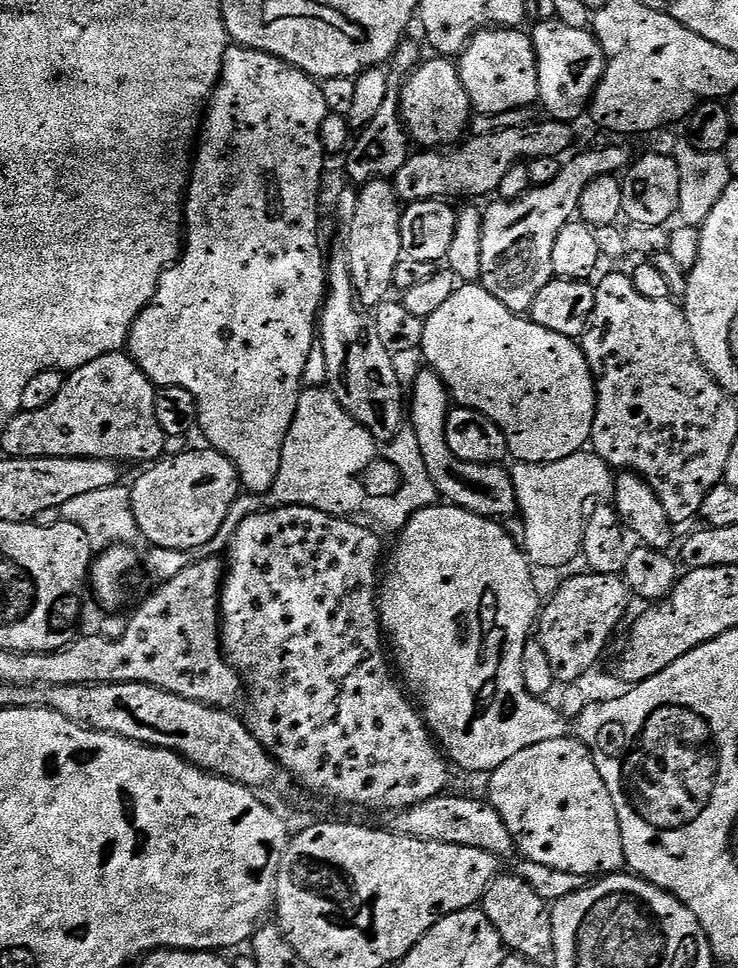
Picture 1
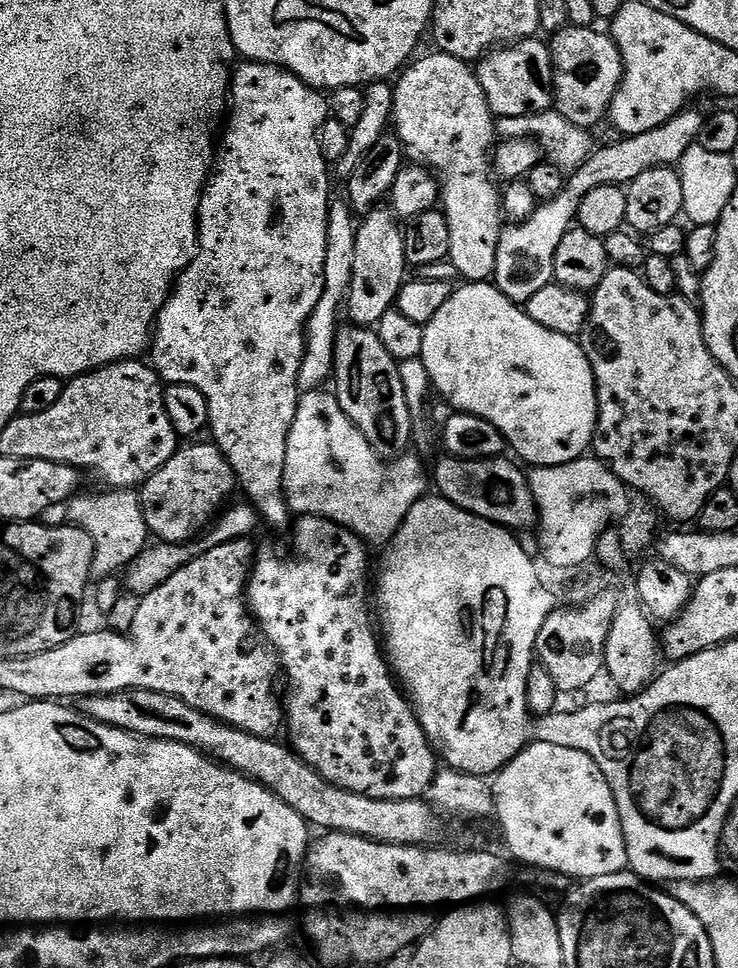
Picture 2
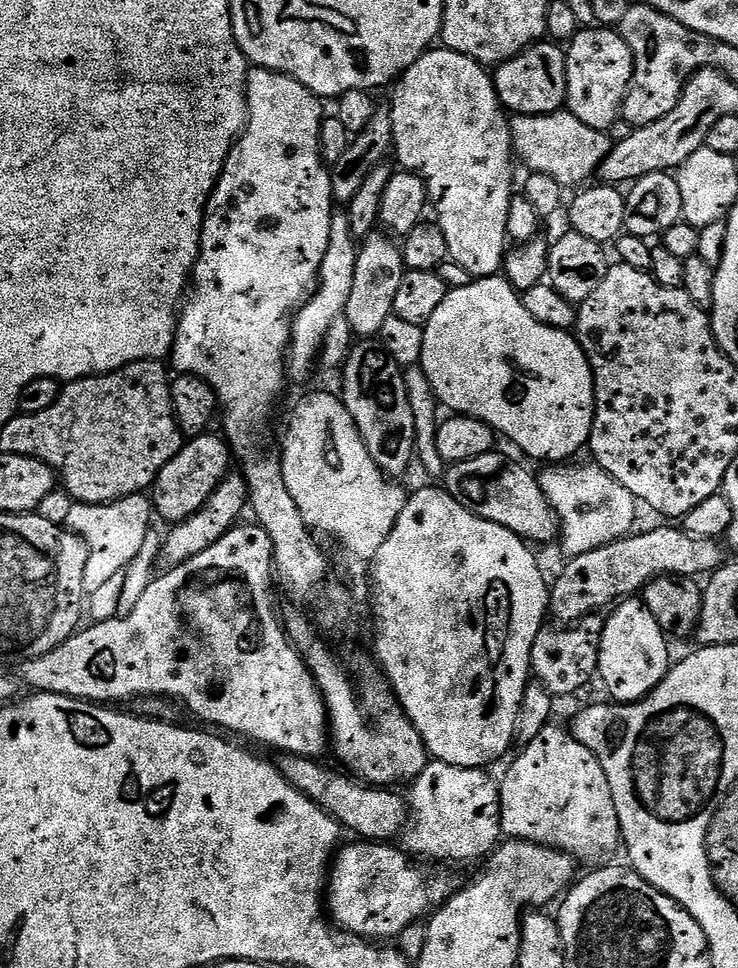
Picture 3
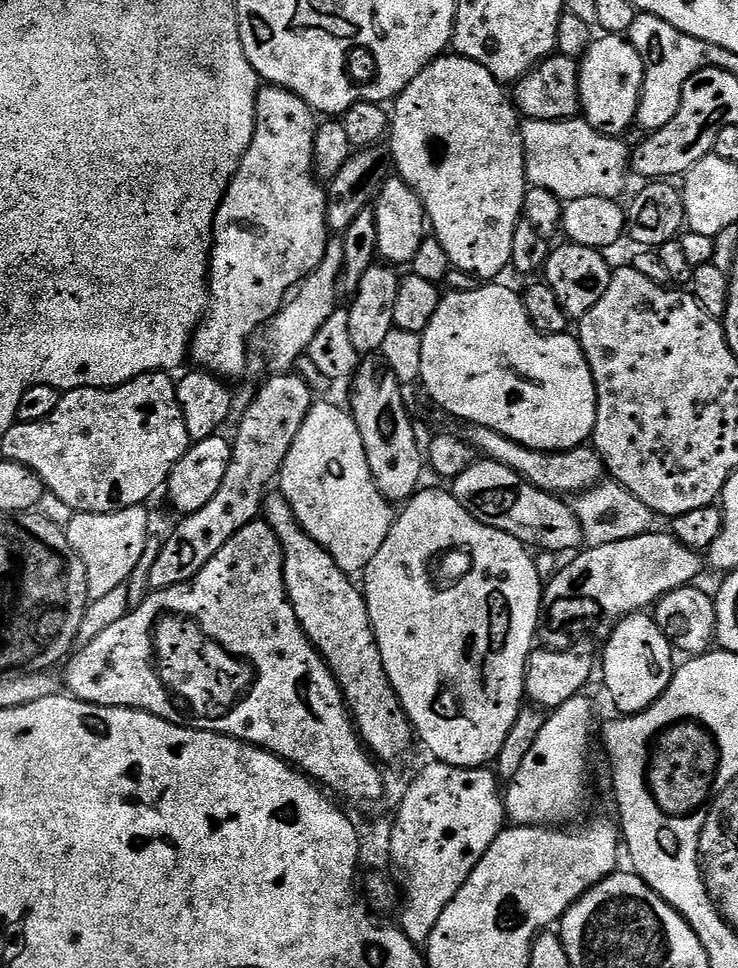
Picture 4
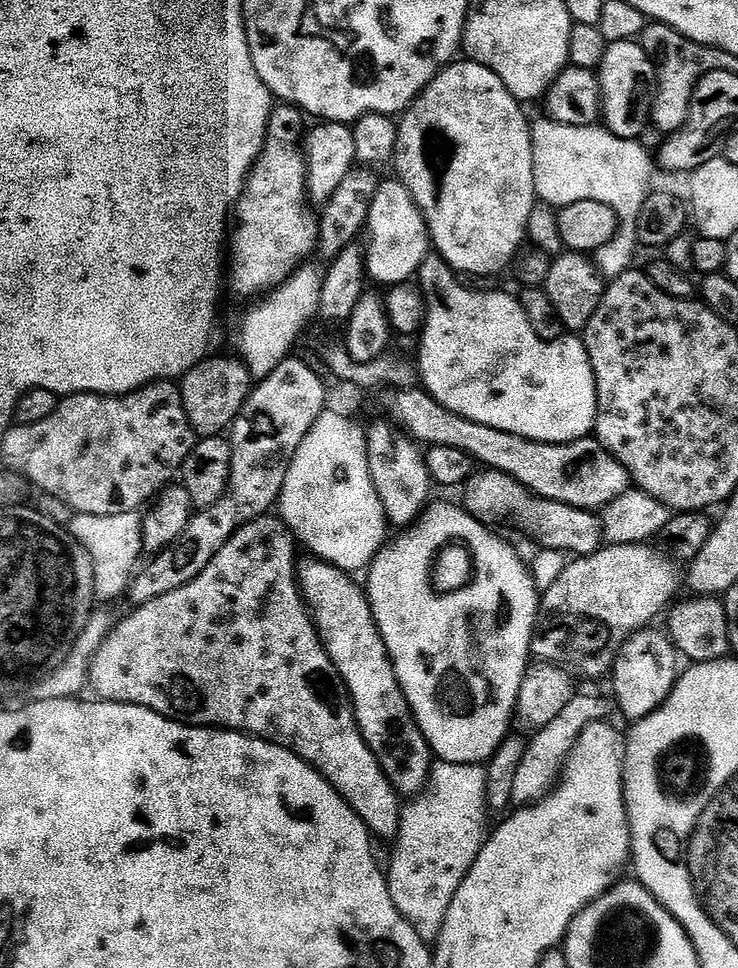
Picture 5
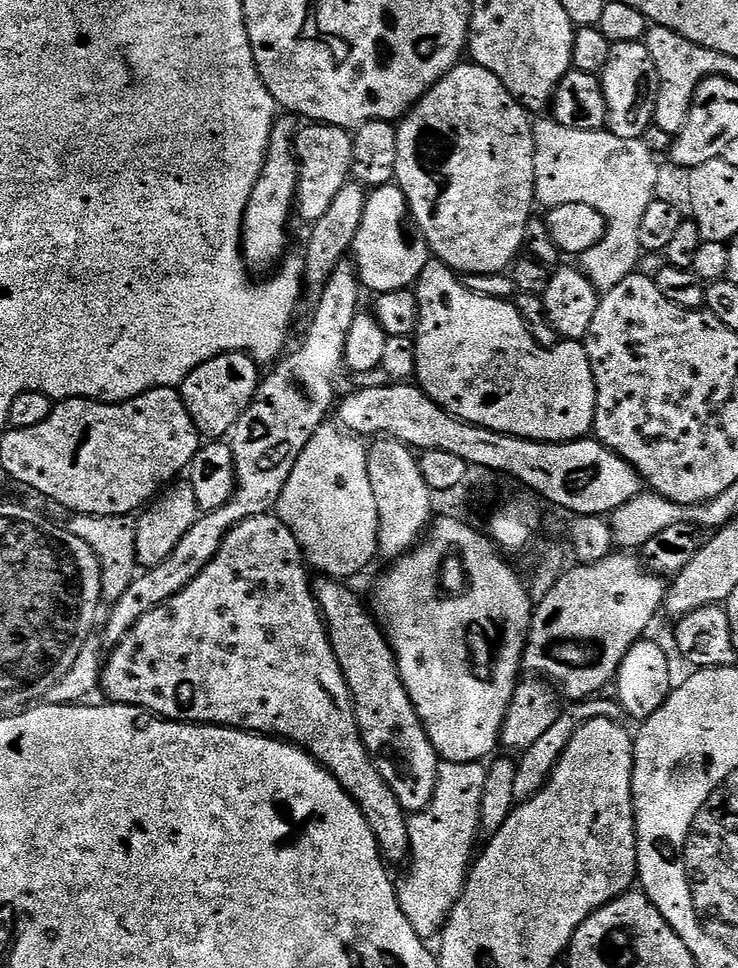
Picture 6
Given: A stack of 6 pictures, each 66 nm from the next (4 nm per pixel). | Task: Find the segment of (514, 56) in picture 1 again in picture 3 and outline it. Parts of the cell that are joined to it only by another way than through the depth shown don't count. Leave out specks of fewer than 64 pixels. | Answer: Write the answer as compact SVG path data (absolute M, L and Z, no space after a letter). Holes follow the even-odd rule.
M541 42L499 65L494 72L494 83L503 108L518 116L548 116L561 111L568 98L565 55L559 43Z

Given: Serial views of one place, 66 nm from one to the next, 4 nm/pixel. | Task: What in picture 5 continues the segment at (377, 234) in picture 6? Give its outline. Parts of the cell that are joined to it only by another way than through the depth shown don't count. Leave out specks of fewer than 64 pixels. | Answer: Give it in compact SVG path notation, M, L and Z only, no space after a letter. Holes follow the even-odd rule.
M381 179L366 225L366 235L372 239L366 244L366 272L371 279L373 276L383 286L409 283L425 265L428 252L430 253L427 235L408 236L408 232L421 231L424 228L424 213L408 195L408 187L401 184L399 179L391 179Z

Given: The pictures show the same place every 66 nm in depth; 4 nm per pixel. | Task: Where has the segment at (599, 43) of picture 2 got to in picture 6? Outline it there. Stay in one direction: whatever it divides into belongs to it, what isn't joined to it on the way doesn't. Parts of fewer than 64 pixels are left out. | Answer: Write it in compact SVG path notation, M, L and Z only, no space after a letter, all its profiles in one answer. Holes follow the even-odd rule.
M635 40L634 42L622 42L612 45L610 62L606 62L602 73L604 85L604 97L608 103L607 131L613 132L618 138L627 140L639 140L647 137L648 127L653 127L656 118L656 99L660 93L660 75L656 72L656 62L647 43Z

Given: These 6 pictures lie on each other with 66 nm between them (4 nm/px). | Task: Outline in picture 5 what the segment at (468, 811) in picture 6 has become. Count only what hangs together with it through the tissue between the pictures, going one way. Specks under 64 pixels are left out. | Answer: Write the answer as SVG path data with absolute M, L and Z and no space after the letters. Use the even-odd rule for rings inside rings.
M438 760L433 763L425 787L417 796L409 799L401 809L399 832L392 842L394 848L390 866L386 868L388 889L391 901L394 902L399 913L414 926L418 936L429 944L440 936L450 902L453 901L454 894L458 892L466 874L473 868L478 854L484 849L484 844L490 835L487 785L487 769L483 765L446 763Z

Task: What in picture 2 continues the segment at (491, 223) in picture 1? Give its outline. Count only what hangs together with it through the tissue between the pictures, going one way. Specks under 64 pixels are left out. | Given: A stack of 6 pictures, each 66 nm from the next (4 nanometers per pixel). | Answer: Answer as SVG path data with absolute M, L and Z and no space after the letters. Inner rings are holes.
M692 111L679 112L670 122L654 130L646 130L646 134L626 136L617 139L617 144L608 144L605 148L597 147L588 157L588 161L567 177L564 188L556 197L537 203L536 209L523 224L505 227L498 242L495 291L510 298L515 304L524 306L530 298L534 298L534 294L538 294L538 290L553 283L554 254L558 250L558 242L562 242L568 229L573 227L582 198L586 198L590 190L598 190L598 186L627 186L646 170L679 165L682 154L686 154L686 150L699 141L706 119L705 113Z

